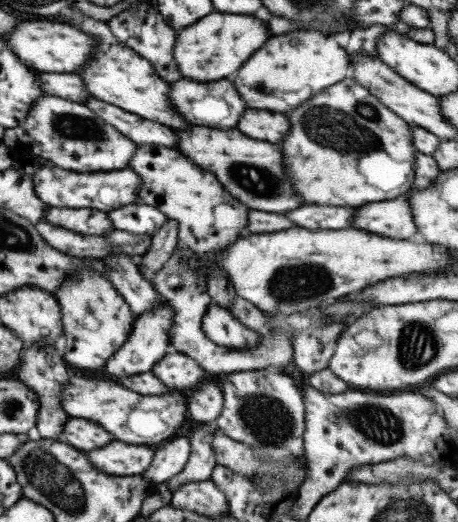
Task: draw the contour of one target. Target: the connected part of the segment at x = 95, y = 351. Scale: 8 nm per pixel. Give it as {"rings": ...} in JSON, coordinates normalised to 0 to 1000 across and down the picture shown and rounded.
{"rings":[[[172,517],[144,534],[118,567],[135,602],[144,669],[138,688],[151,703],[175,707],[225,707],[231,692],[279,651],[295,603],[279,580],[236,533],[203,517]]]}

